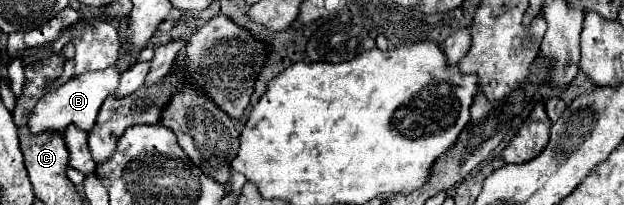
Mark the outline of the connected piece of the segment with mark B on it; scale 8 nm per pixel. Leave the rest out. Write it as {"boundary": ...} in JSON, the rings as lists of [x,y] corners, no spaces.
{"boundary":[[[111,65],[103,71],[85,71],[81,75],[75,75],[71,77],[67,83],[51,89],[33,109],[31,117],[29,117],[29,129],[31,133],[41,133],[45,129],[51,129],[51,131],[65,131],[65,127],[69,123],[75,123],[79,125],[81,129],[89,131],[93,125],[95,125],[95,119],[97,119],[97,113],[99,113],[99,107],[101,103],[113,95],[119,87],[119,79],[121,79],[121,71]]]}

